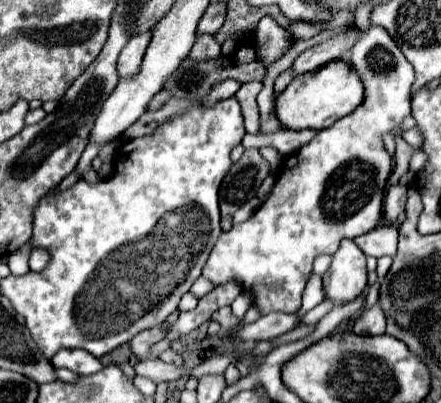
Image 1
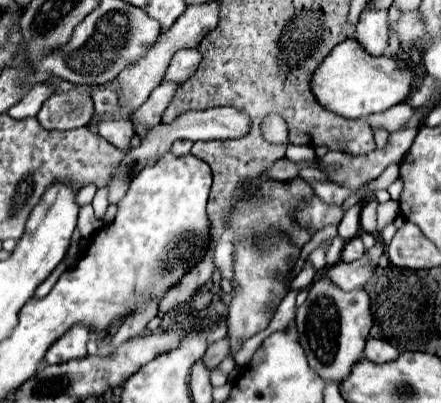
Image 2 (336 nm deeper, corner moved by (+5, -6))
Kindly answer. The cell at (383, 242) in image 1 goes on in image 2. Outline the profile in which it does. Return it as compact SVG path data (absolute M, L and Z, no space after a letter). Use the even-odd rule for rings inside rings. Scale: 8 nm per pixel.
M352 237L350 241L346 241L346 245L344 245L344 249L342 249L342 257L340 257L340 259L342 259L344 263L350 263L350 261L360 259L364 253L366 253L366 249L364 249L362 239L360 239L360 237Z

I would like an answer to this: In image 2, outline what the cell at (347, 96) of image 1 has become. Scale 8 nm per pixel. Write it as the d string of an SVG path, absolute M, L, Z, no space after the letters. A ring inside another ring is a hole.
M346 39L336 49L332 49L332 55L328 55L328 59L316 69L312 91L316 99L320 99L320 103L324 103L324 107L330 111L344 115L346 119L358 119L406 101L412 91L412 83L414 73L404 61L388 55L374 57L356 39Z

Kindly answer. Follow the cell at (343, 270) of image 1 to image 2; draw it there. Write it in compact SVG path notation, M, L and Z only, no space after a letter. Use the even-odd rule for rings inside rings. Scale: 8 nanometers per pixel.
M326 277L314 281L308 291L308 299L298 307L296 325L300 331L300 345L306 351L310 367L328 383L342 383L352 367L362 361L362 351L366 345L366 337L372 327L372 311L370 299L364 289L356 291L340 291Z

